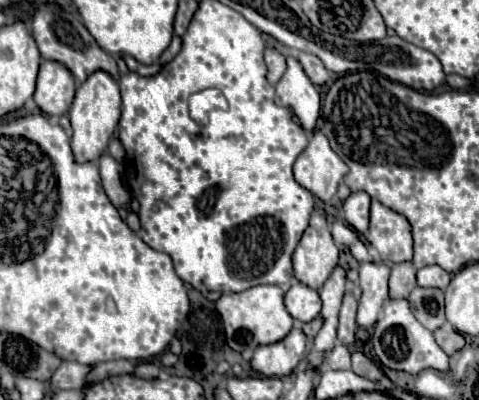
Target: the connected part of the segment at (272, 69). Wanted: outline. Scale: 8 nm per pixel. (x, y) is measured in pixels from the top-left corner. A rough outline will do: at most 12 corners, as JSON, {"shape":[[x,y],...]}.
{"shape":[[265,49],[267,79],[277,83],[285,59],[277,49]]}

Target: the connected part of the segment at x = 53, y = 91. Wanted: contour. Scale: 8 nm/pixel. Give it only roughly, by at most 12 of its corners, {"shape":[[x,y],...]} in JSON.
{"shape":[[43,59],[35,103],[45,115],[65,115],[75,77]]}

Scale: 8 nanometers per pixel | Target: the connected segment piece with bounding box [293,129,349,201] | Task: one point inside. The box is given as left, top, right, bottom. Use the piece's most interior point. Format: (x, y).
(319, 169)

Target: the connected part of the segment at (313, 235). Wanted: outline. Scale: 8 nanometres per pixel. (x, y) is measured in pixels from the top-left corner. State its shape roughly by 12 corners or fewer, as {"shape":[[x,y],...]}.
{"shape":[[315,211],[293,255],[295,277],[319,289],[339,249]]}

